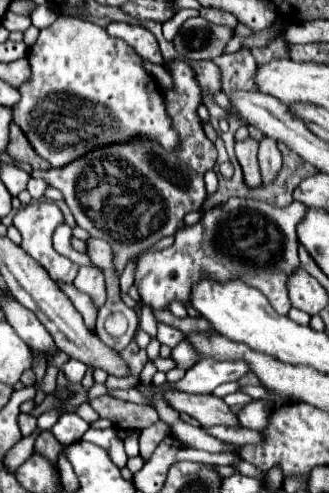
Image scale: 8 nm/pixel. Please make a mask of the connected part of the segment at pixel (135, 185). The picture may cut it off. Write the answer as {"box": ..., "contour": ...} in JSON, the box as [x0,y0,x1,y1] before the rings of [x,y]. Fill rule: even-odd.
{"box":[30,62,216,274],"contour":[[[170,62],[168,72],[174,78],[174,90],[168,90],[164,98],[166,98],[166,110],[176,126],[176,132],[180,134],[180,150],[176,150],[176,154],[168,154],[166,150],[152,146],[152,142],[128,142],[128,146],[104,146],[104,150],[92,150],[78,162],[70,162],[68,166],[64,166],[64,170],[46,170],[46,172],[32,170],[30,172],[32,178],[42,178],[48,186],[58,188],[62,192],[64,202],[68,204],[80,228],[88,230],[94,238],[106,240],[112,246],[118,274],[122,274],[126,260],[132,254],[150,248],[164,236],[176,234],[184,216],[188,212],[202,208],[206,200],[204,174],[212,170],[216,164],[216,148],[206,138],[202,124],[196,116],[196,108],[202,104],[202,98],[200,98],[200,88],[198,88],[192,68],[184,62]]]}

